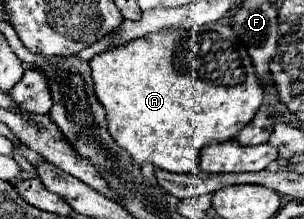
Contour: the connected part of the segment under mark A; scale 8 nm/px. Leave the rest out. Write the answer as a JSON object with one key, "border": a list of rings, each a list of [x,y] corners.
{"border":[[[229,21],[135,39],[125,47],[95,55],[91,71],[97,99],[107,111],[111,137],[139,165],[153,163],[171,173],[191,173],[199,169],[201,153],[201,169],[207,173],[242,173],[261,171],[277,159],[277,149],[267,143],[245,147],[229,139],[255,117],[265,97],[249,51]]]}

